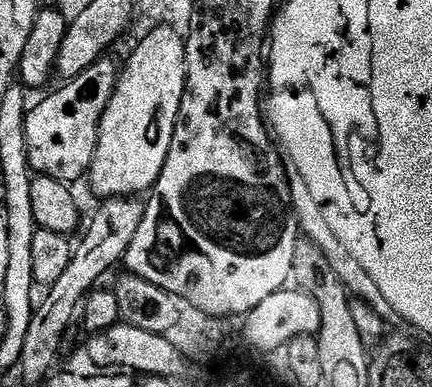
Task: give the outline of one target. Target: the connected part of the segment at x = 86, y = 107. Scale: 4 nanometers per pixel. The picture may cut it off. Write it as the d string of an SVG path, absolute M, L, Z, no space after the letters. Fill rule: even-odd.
M103 57L62 85L66 87L52 92L43 103L29 108L26 140L31 172L51 175L67 185L74 185L81 175L83 178L89 172L98 144L98 126L104 117L104 109L108 109L119 74L119 64L114 64L110 57Z

